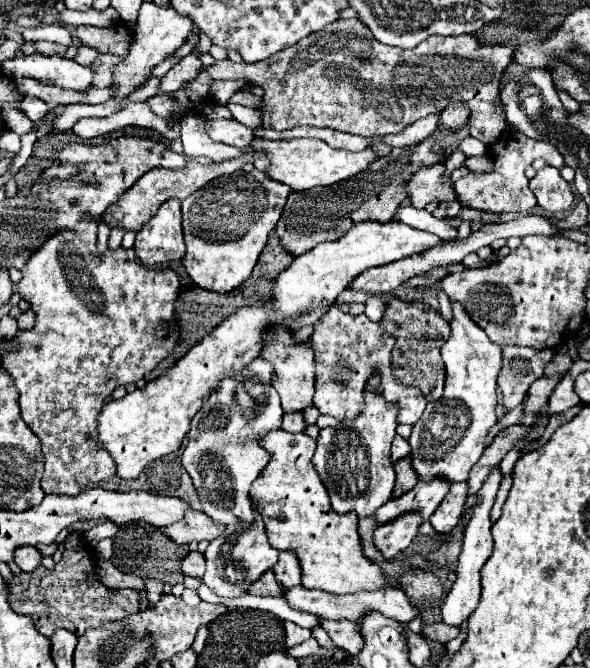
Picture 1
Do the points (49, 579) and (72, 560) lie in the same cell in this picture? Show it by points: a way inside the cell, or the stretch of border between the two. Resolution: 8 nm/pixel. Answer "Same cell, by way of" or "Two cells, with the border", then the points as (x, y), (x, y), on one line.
Same cell, by way of (61, 575)

